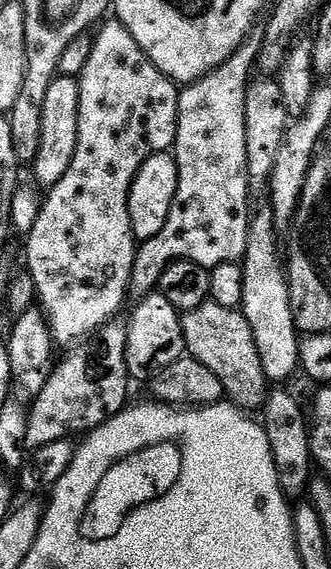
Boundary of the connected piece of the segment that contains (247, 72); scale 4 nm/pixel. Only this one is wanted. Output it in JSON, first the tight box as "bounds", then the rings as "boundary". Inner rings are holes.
{"bounds":[137,33,264,275],"boundary":[[[251,33],[240,49],[223,65],[208,71],[202,79],[186,86],[180,92],[181,117],[177,125],[175,158],[179,169],[179,189],[173,202],[167,225],[159,229],[155,237],[144,240],[137,253],[137,267],[149,275],[157,275],[161,270],[188,253],[198,264],[206,268],[217,268],[221,263],[234,262],[244,256],[246,247],[251,242],[251,222],[249,223],[249,162],[247,161],[247,89],[254,78],[253,66],[262,58],[261,46],[264,34]]]}

